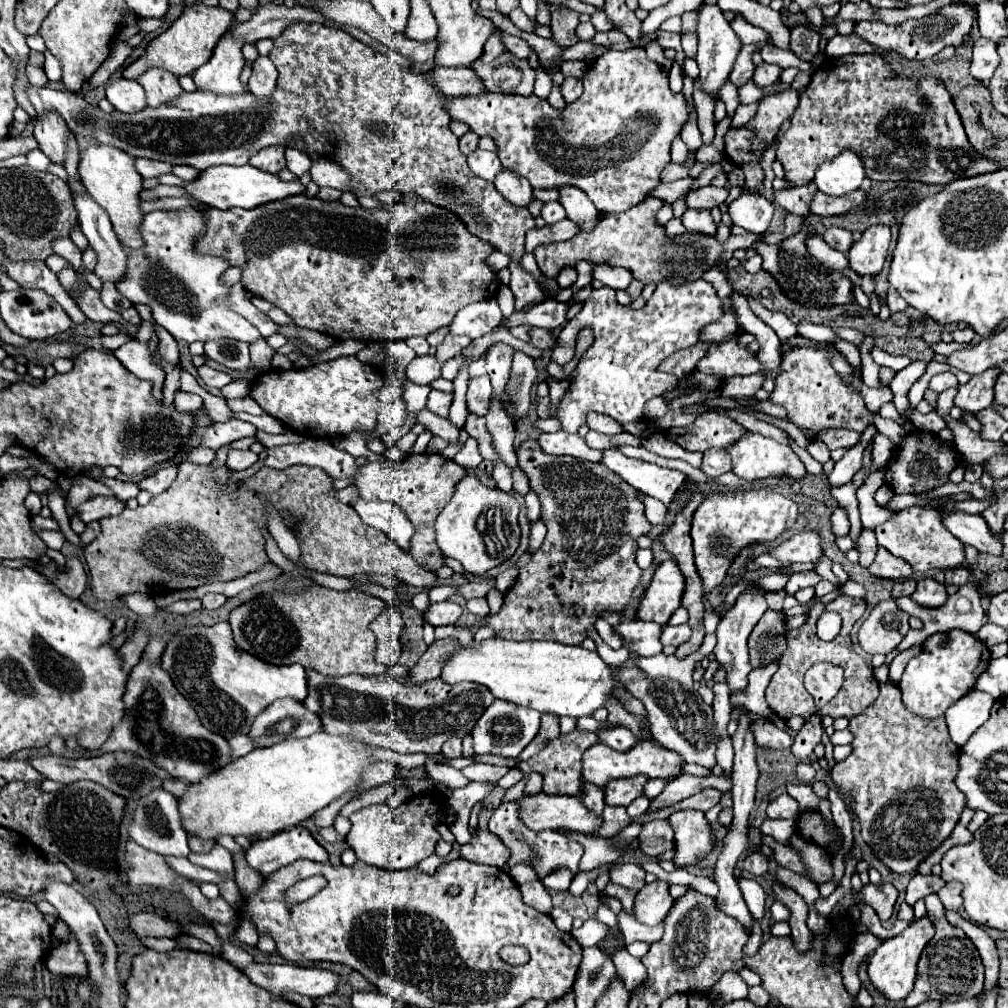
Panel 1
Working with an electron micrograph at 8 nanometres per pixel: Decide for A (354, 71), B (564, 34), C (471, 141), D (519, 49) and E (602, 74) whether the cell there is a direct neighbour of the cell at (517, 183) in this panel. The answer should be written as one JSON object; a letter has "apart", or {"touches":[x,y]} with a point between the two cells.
{"A":{"touches":[506,197]},"B":"apart","C":"apart","D":"apart","E":{"touches":[519,175]}}

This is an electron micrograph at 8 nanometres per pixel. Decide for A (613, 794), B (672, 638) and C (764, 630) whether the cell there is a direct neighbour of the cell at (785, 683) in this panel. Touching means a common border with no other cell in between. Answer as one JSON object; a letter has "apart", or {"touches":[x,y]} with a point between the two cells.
{"A":"apart","B":"apart","C":{"touches":[786,644]}}

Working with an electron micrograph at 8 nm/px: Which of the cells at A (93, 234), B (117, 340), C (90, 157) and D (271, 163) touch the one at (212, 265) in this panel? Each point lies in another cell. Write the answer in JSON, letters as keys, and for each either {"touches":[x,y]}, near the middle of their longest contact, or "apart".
{"A":{"touches":[126,268]},"B":"apart","C":{"touches":[140,234]},"D":"apart"}

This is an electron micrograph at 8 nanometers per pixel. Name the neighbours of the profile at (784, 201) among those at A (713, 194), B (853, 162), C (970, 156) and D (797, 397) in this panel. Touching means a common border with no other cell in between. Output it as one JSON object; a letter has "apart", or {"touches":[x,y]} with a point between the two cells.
{"A":"apart","B":{"touches":[815,185]},"C":{"touches":[799,186]},"D":"apart"}

